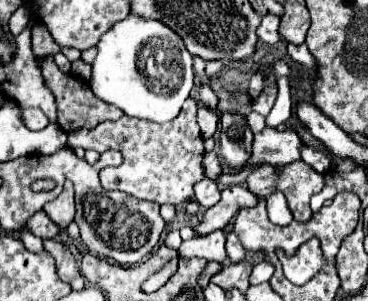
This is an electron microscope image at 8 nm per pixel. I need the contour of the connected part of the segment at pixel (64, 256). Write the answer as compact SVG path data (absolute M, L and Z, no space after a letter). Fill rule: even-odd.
M46 239L44 241L44 249L56 259L56 267L58 267L58 275L70 283L74 277L80 275L78 271L78 265L74 261L74 255L70 253L70 249L66 245L62 245L60 241L54 241L54 239Z

